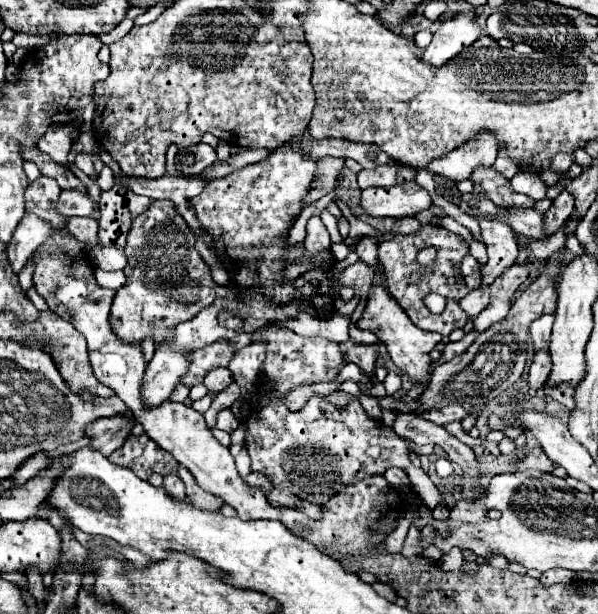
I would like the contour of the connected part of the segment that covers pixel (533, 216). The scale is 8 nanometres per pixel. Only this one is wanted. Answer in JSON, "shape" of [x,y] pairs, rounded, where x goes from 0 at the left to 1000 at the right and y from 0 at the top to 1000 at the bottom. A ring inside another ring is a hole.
{"shape":[[[834,344],[831,350],[811,350],[821,357],[834,357],[841,363],[848,363],[861,379],[871,379],[885,389],[901,389],[911,393],[918,389],[918,383],[911,379],[911,353],[905,344],[868,344],[868,350],[848,350],[848,344]]]}

